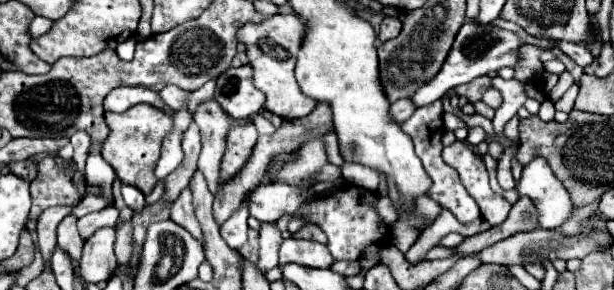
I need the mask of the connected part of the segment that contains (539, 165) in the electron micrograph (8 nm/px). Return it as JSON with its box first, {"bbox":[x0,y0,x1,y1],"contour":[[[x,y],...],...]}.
{"bbox":[517,159,573,229],"contour":[[[535,159],[523,169],[517,189],[535,203],[541,229],[557,229],[573,213],[573,203],[567,189],[559,179],[553,177],[551,167],[543,159]]]}

